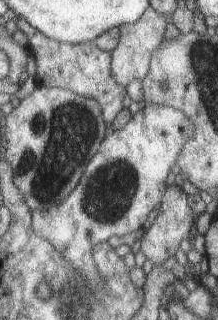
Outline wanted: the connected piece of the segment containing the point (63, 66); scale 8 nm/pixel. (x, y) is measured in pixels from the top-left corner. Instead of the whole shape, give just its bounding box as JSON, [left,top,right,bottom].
[18,18,130,124]

